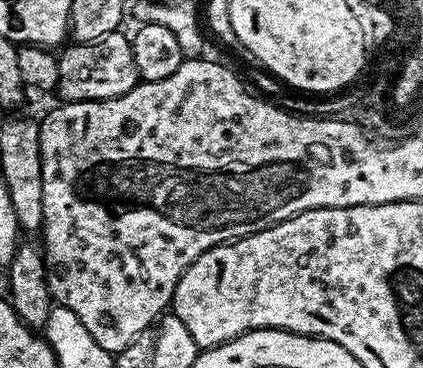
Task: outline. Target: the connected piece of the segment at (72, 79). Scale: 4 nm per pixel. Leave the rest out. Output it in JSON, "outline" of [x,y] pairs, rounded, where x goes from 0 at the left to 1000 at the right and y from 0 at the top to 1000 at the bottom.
{"outline":[[[291,79],[272,82],[220,114],[154,122],[139,139],[132,245],[151,277],[229,277],[277,266],[307,250],[307,239],[333,220],[326,185],[317,174],[310,101],[293,90]]]}

